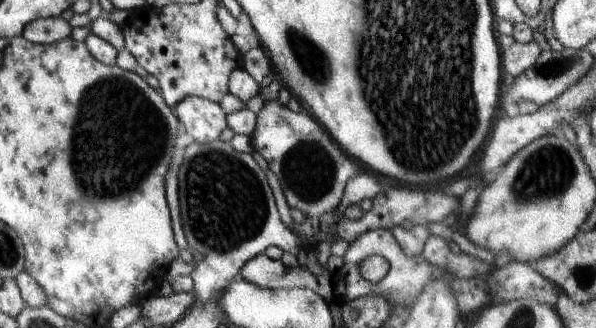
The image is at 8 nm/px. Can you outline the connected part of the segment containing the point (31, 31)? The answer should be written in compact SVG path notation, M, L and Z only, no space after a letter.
M48 17L34 19L26 24L22 36L31 43L45 45L70 37L72 29L68 21L62 17Z

